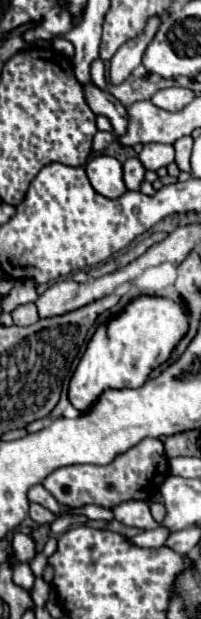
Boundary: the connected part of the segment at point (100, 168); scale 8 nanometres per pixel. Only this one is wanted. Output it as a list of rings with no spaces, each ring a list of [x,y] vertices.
[[[95,156],[85,166],[91,186],[105,198],[115,200],[127,192],[123,182],[123,166],[117,158],[111,156]]]

